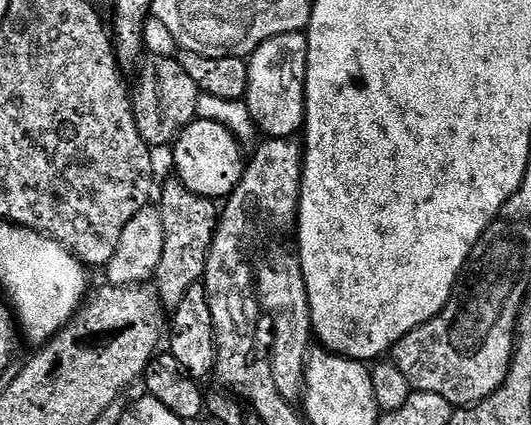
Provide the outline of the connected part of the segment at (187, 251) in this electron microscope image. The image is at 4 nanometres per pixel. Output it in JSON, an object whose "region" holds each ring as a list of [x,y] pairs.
{"region":[[[175,176],[170,178],[162,190],[161,187],[159,190],[161,200],[158,199],[157,207],[164,230],[164,246],[153,278],[162,309],[174,312],[180,306],[189,288],[204,279],[206,258],[213,242],[219,208],[212,199],[199,197],[191,192],[179,178]]]}

